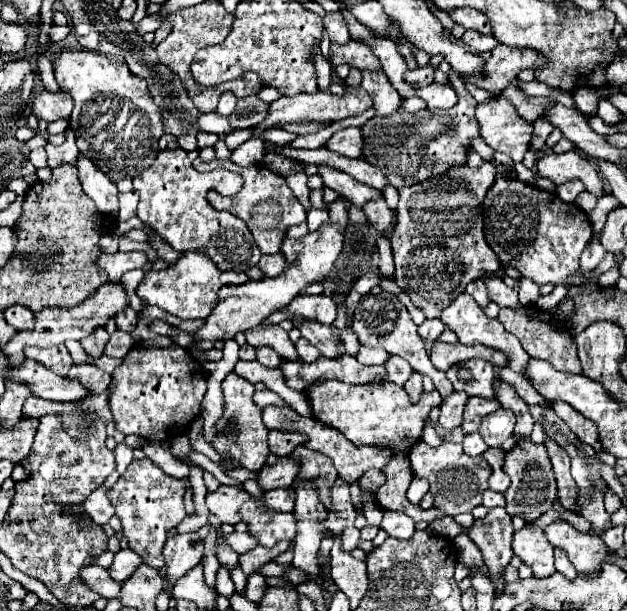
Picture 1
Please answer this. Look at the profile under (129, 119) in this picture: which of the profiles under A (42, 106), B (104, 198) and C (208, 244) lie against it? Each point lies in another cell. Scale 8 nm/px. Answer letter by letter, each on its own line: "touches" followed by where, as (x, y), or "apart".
A: touches (72, 101)
B: touches (98, 167)
C: touches (147, 166)

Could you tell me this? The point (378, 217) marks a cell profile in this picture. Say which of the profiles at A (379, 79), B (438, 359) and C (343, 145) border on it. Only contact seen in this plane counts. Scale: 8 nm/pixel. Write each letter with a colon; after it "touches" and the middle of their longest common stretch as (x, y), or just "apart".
A: apart
B: apart
C: apart

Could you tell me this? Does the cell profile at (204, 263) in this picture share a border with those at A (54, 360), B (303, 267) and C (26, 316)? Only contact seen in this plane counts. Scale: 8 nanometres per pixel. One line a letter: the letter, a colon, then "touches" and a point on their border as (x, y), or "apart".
A: apart
B: touches (217, 295)
C: apart

